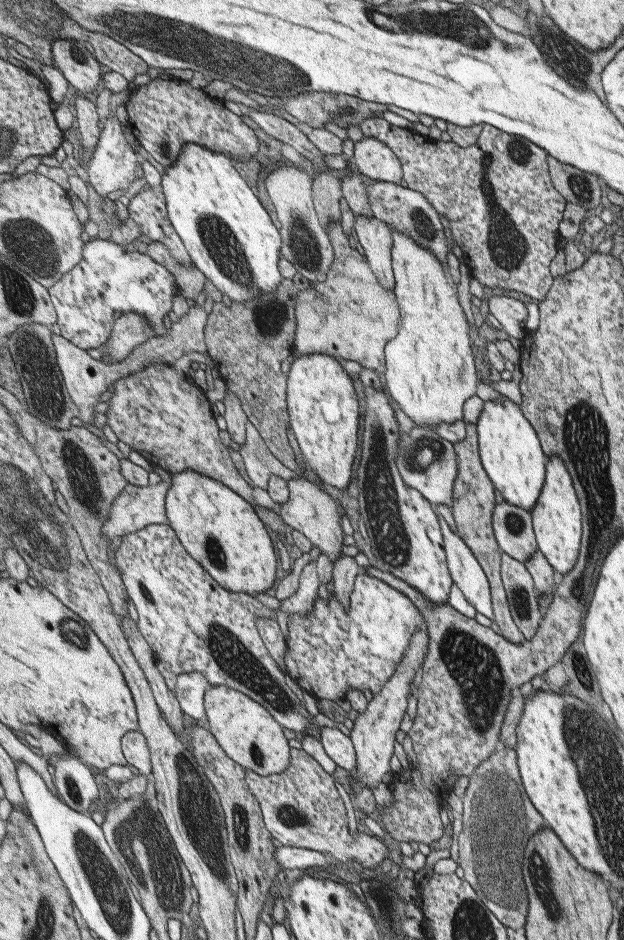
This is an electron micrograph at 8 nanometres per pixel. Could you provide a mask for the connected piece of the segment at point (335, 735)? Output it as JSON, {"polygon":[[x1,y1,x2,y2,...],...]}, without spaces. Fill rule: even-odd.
{"polygon":[[322,727,321,742,324,744,328,756,339,767,353,773,356,766,356,754,350,736,346,736,337,728]]}

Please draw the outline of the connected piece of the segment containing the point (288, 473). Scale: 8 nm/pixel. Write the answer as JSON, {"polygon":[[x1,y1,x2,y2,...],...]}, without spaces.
{"polygon":[[251,424,247,427,247,440,238,450,248,472,247,476,255,487,268,491,269,479,272,477,279,476,285,481,291,481,300,475,299,471,291,470,272,453,257,428]]}

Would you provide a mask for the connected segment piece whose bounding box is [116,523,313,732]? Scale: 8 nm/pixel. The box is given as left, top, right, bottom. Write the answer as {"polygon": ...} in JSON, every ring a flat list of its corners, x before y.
{"polygon":[[168,523,151,524,123,536,116,551,116,566,127,584,134,606,137,606,137,613,141,614,137,621,139,630,152,646,159,670,171,689,175,690,180,674,202,672,212,685,234,688,260,702,284,727,299,732,306,730,313,716,301,704,299,696,289,688,286,672,281,671,256,626,259,618,276,620,275,610,261,604,253,595,231,592,219,585,210,573,201,568,201,563,191,558,175,529]]}

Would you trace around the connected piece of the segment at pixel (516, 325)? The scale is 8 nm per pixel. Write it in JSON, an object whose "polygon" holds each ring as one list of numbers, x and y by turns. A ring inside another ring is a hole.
{"polygon":[[487,294,485,299,489,314,498,320,501,330,507,334,507,337,516,344,523,341,528,334,524,329,527,311,523,302,504,295,492,294]]}

